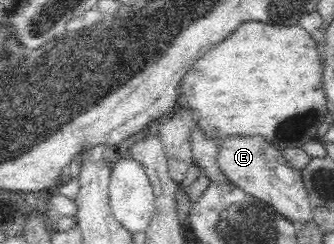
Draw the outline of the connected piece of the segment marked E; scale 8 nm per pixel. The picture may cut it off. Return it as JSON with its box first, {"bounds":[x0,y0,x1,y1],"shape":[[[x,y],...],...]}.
{"bounds":[216,136,314,226],"shape":[[[259,136],[223,138],[219,142],[216,165],[230,183],[273,206],[277,214],[287,218],[291,223],[298,221],[303,226],[312,222],[314,205],[308,198],[300,170],[287,163],[279,147],[270,144],[265,138]]]}

